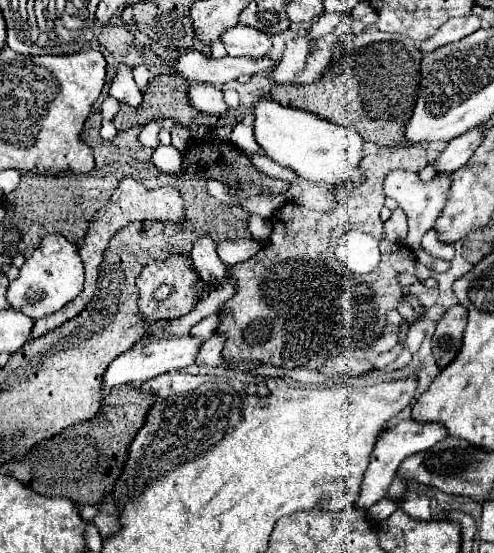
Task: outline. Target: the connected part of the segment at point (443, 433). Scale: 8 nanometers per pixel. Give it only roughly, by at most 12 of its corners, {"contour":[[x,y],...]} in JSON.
{"contour":[[401,421],[371,453],[355,509],[385,497],[401,461],[449,433],[441,423]]}

